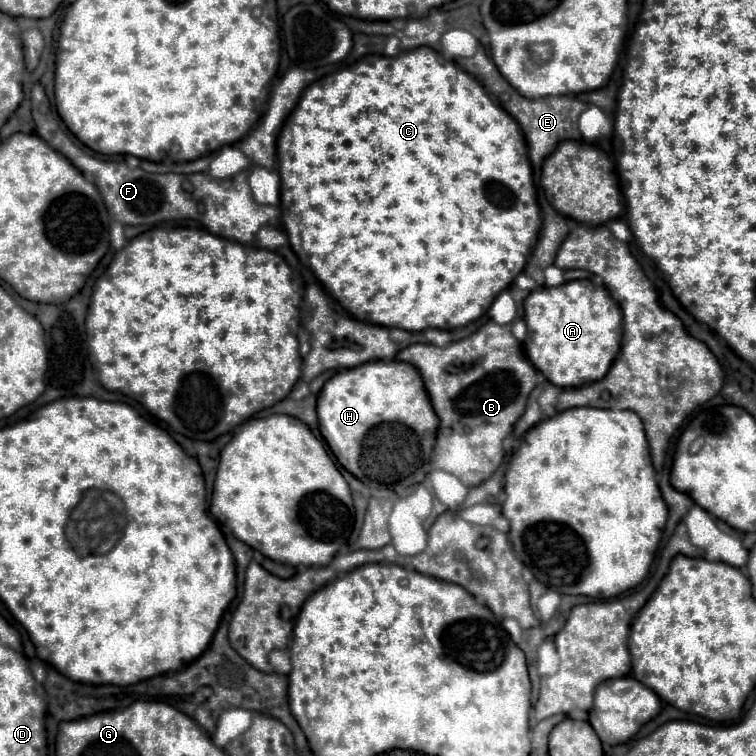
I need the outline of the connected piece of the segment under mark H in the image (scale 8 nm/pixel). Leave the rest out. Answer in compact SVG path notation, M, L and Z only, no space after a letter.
M375 360L337 372L317 398L319 432L339 464L365 486L395 490L399 482L425 472L439 428L421 374L399 360Z

